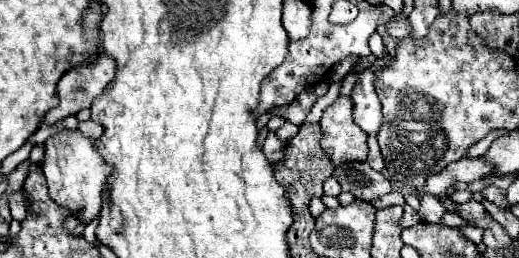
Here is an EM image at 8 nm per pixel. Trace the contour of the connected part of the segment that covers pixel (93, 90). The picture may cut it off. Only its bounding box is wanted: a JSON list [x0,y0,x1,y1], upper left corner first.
[43,52,115,126]

